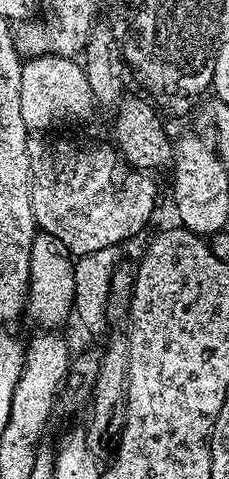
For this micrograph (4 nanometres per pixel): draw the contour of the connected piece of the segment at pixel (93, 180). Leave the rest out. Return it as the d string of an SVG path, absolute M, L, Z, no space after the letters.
M39 137L36 141L28 142L27 152L31 158L31 208L33 209L33 217L35 218L36 228L42 234L57 237L57 241L61 241L61 245L65 245L65 249L69 249L72 256L80 257L91 253L96 253L99 249L109 249L110 247L118 248L126 239L131 239L134 235L139 235L143 231L143 226L151 219L151 214L155 211L155 183L150 174L146 171L136 169L128 169L124 160L121 158L118 150L110 142L107 143L74 143L71 139L43 139L47 137Z

